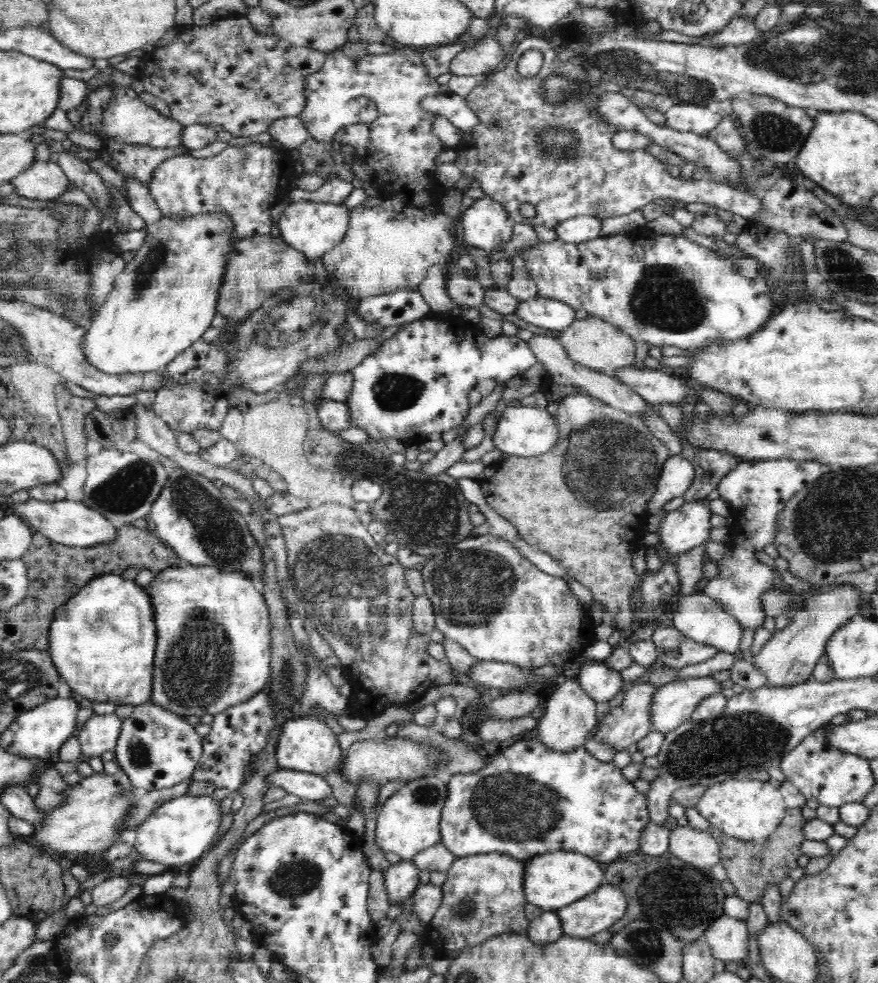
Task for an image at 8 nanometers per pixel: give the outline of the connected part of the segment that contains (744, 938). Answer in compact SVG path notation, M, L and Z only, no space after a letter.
M726 914L715 920L703 934L714 958L725 962L739 961L747 956L748 936L747 922Z

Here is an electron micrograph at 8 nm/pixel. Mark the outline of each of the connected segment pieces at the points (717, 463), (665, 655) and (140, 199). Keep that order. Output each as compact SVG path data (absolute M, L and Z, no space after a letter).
M698 451L693 458L695 477L690 489L683 496L685 502L702 500L717 490L720 479L742 462L738 455L728 452Z
M656 625L652 641L658 651L658 660L662 661L665 666L676 669L706 662L720 652L720 649L716 647L698 643L684 636L672 625L668 625L667 628Z
M129 176L123 177L127 187L128 203L134 212L144 219L146 226L162 221L164 215L155 204L154 197L150 195L148 186L138 182L135 178L129 178Z

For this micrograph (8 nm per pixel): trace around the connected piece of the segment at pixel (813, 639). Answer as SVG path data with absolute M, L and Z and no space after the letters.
M852 586L836 587L824 596L814 595L806 602L806 610L796 610L793 619L785 628L772 633L761 650L752 655L753 667L759 670L768 682L768 687L790 687L812 680L812 674L818 659L825 652L826 642L842 624L846 624L854 613L858 612L860 599L858 590Z

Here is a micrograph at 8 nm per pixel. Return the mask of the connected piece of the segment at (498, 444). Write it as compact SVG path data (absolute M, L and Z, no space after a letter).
M506 407L502 418L497 422L492 442L496 450L512 456L533 457L552 450L560 439L556 419L552 420L548 411L542 412L538 407Z

